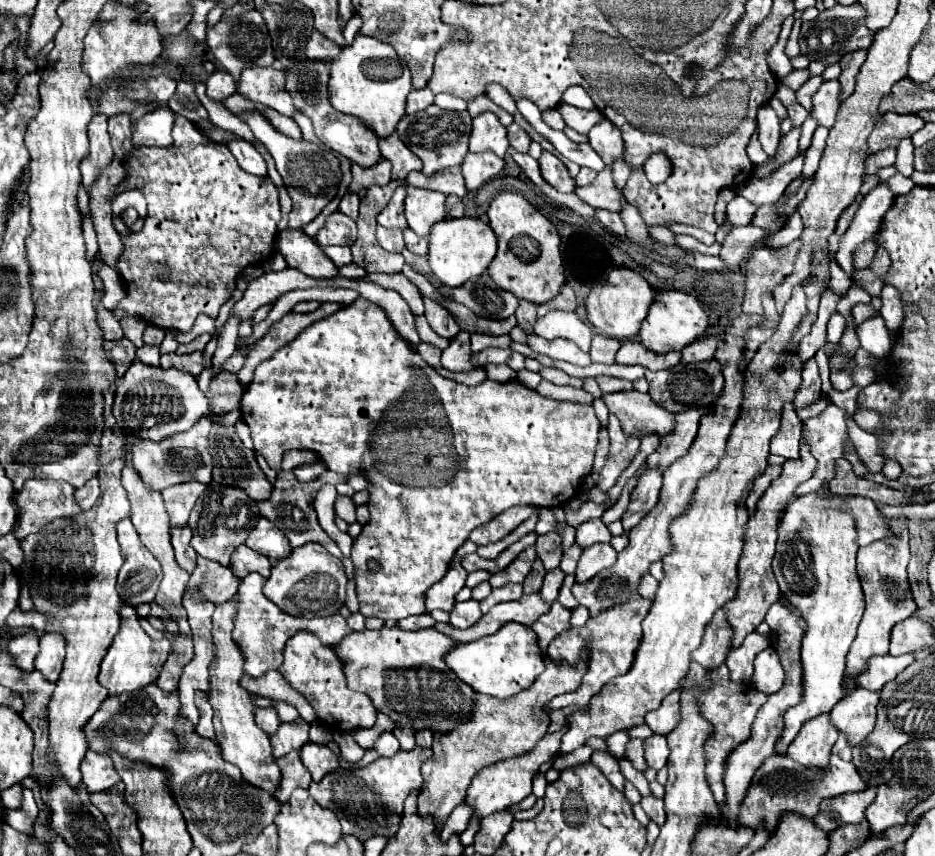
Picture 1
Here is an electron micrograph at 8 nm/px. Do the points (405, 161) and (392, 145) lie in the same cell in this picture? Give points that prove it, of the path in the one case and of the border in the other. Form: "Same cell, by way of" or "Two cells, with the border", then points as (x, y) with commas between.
Same cell, by way of (399, 155)

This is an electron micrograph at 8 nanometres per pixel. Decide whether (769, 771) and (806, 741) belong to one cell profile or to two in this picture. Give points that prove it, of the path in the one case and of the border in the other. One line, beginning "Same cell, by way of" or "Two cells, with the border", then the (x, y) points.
Two cells, with the border (786, 756), (795, 760), (796, 764), (801, 764), (804, 768), (821, 770), (828, 767), (832, 754)

